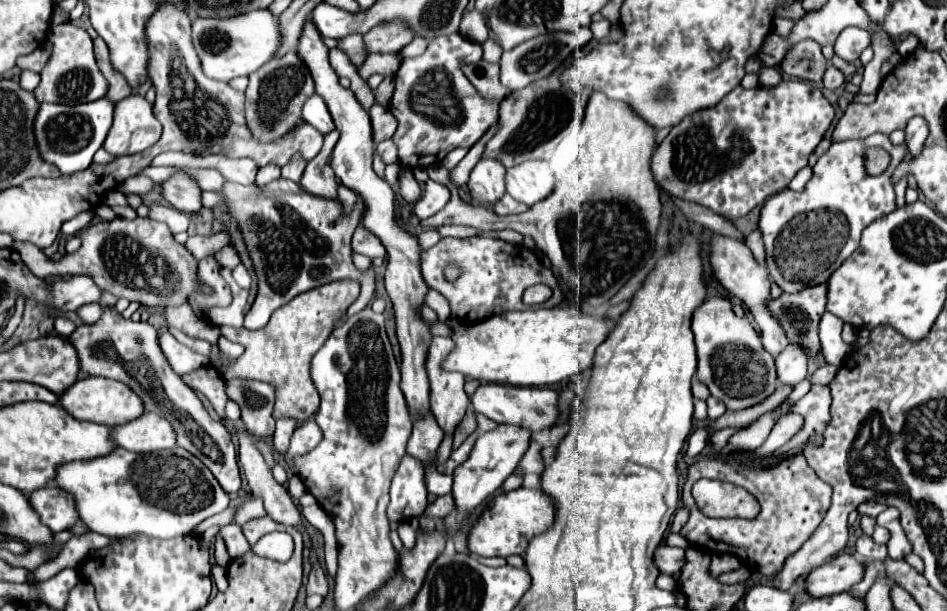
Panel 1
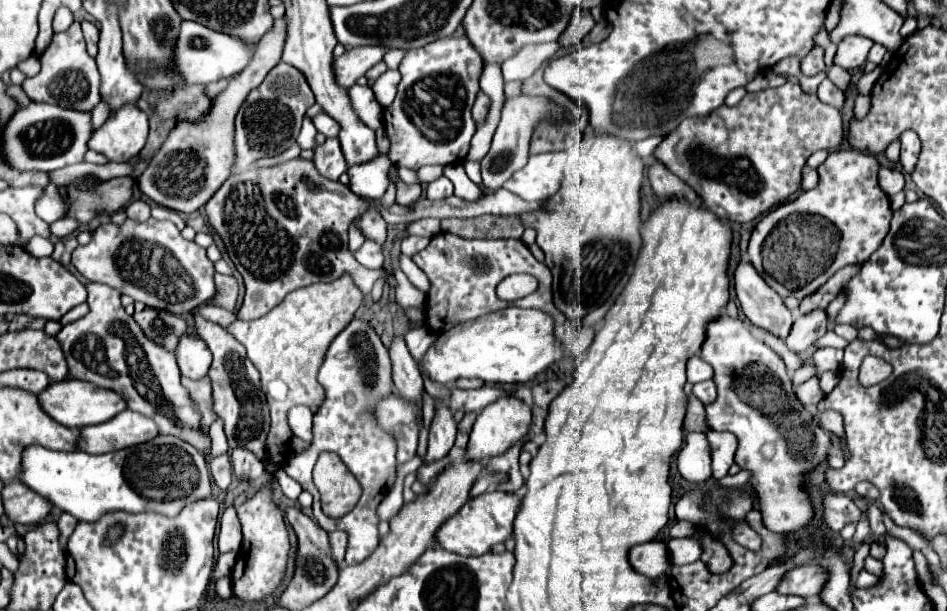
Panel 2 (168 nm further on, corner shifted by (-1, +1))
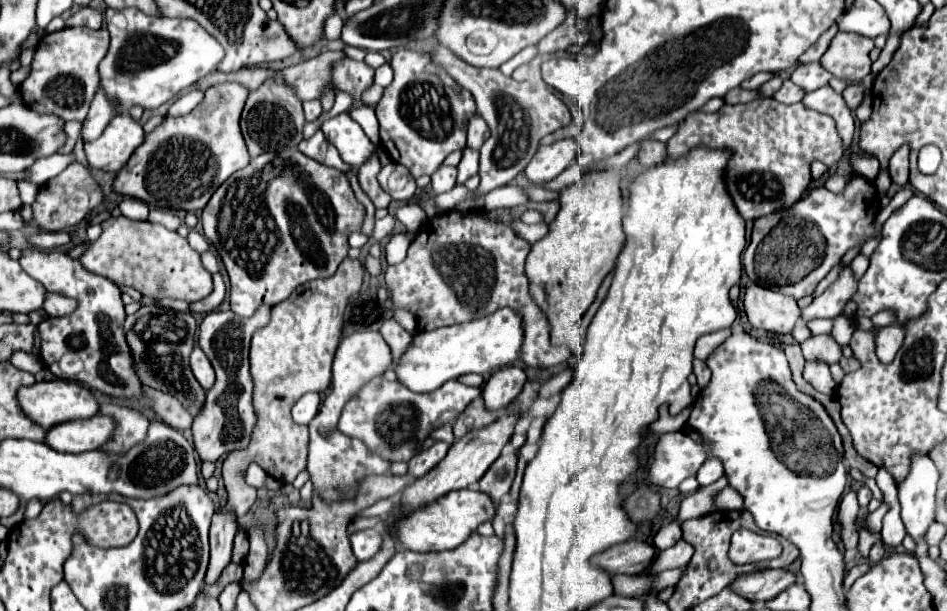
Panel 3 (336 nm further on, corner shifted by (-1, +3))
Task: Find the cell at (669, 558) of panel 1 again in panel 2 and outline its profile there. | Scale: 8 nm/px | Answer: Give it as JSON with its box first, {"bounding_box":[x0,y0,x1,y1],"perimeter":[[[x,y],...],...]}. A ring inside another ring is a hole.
{"bounding_box":[629,540,671,578],"perimeter":[[[651,540],[651,542],[633,546],[629,552],[629,564],[633,566],[635,572],[639,572],[647,578],[657,578],[657,576],[665,574],[671,566],[665,542]]]}

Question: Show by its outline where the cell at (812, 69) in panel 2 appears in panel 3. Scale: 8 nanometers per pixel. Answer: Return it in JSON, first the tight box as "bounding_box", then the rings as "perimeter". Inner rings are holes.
{"bounding_box":[789,62,831,92],"perimeter":[[[807,62],[807,64],[799,64],[793,74],[789,76],[791,82],[795,82],[797,86],[805,88],[807,92],[817,90],[819,86],[827,84],[827,80],[831,78],[831,74],[819,64],[819,62]]]}

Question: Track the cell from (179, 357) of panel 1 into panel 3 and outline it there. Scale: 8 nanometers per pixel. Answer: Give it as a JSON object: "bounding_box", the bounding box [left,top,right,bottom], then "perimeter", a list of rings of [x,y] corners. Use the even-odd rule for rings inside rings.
{"bounding_box":[189,344,215,390],"perimeter":[[[195,344],[189,362],[191,362],[191,370],[193,370],[197,382],[203,386],[203,390],[209,390],[209,388],[213,386],[213,382],[215,382],[215,372],[213,372],[213,366],[211,366],[211,362],[207,360],[207,356],[205,356],[205,352],[201,350],[199,344]]]}

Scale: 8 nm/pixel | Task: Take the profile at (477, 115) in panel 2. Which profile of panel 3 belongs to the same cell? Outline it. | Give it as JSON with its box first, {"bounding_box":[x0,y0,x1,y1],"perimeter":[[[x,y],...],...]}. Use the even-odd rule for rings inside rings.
{"bounding_box":[467,114,489,148],"perimeter":[[[473,114],[469,118],[469,136],[467,136],[467,146],[471,148],[481,148],[481,144],[487,140],[489,136],[489,126],[487,122],[479,116],[479,114]]]}

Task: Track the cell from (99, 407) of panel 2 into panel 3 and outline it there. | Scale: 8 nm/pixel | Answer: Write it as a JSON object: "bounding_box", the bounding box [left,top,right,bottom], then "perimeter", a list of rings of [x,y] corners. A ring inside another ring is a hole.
{"bounding_box":[19,378,101,428],"perimeter":[[[61,378],[25,386],[23,390],[19,390],[19,404],[21,404],[23,412],[43,428],[51,428],[51,426],[71,422],[71,420],[93,418],[95,414],[99,414],[99,406],[101,406],[89,388],[85,388],[77,382],[71,382],[71,380],[61,380]]]}

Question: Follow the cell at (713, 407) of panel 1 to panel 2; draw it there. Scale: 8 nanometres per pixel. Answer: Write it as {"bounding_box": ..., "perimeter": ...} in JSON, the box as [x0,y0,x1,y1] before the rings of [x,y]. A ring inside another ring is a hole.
{"bounding_box":[693,380,717,404],"perimeter":[[[707,380],[707,382],[699,382],[693,386],[693,394],[703,402],[703,404],[711,404],[717,396],[717,388],[715,388],[715,382],[713,380]]]}

